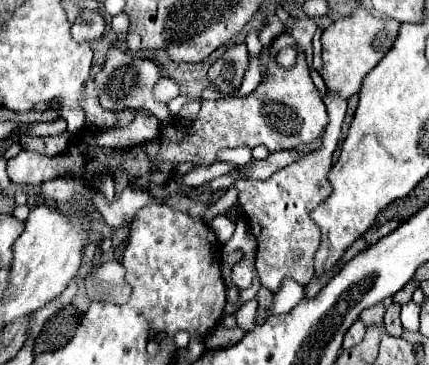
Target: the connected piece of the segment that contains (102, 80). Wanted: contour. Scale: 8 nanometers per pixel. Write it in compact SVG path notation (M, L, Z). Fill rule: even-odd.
M109 49L107 53L107 61L103 65L103 69L95 75L95 85L97 85L97 95L99 95L99 105L103 109L111 109L111 111L125 111L125 109L149 109L153 115L157 115L157 119L161 123L169 123L171 121L171 113L165 105L159 105L153 101L151 97L151 89L157 83L157 79L161 77L161 69L149 61L149 59L141 59L135 57L131 51L119 51L119 49Z

